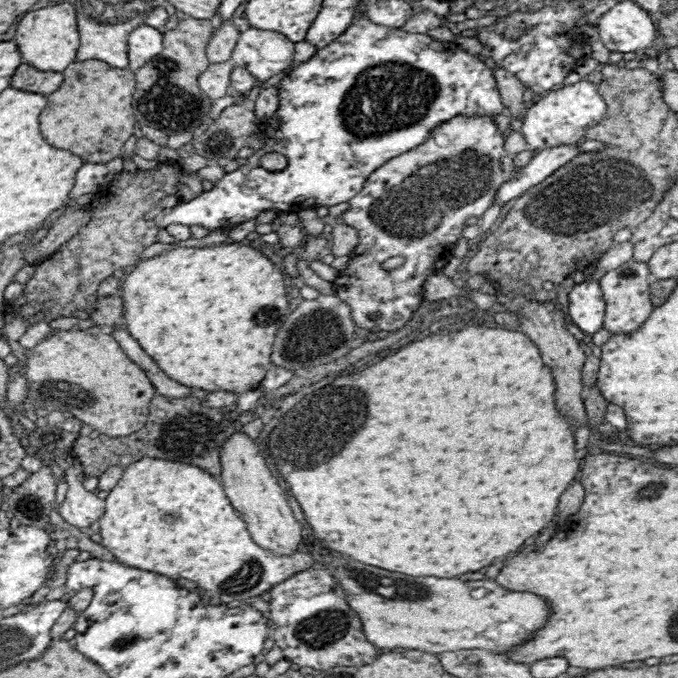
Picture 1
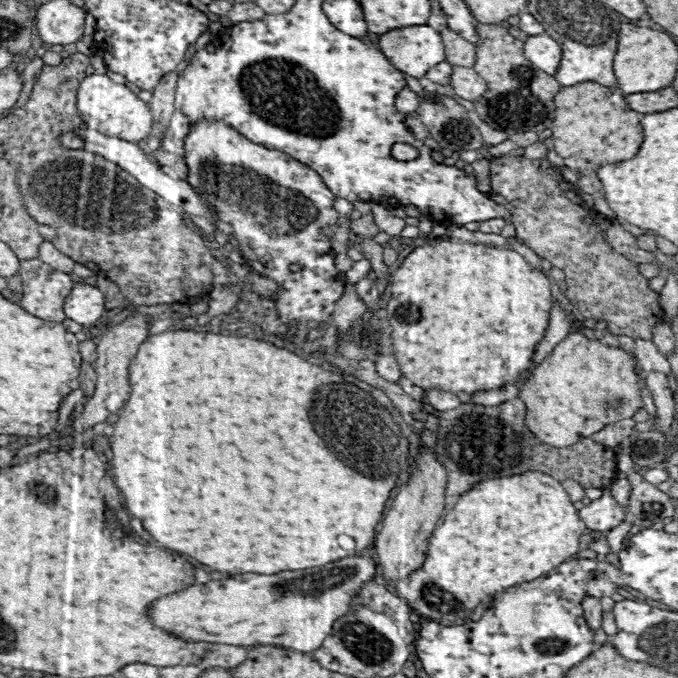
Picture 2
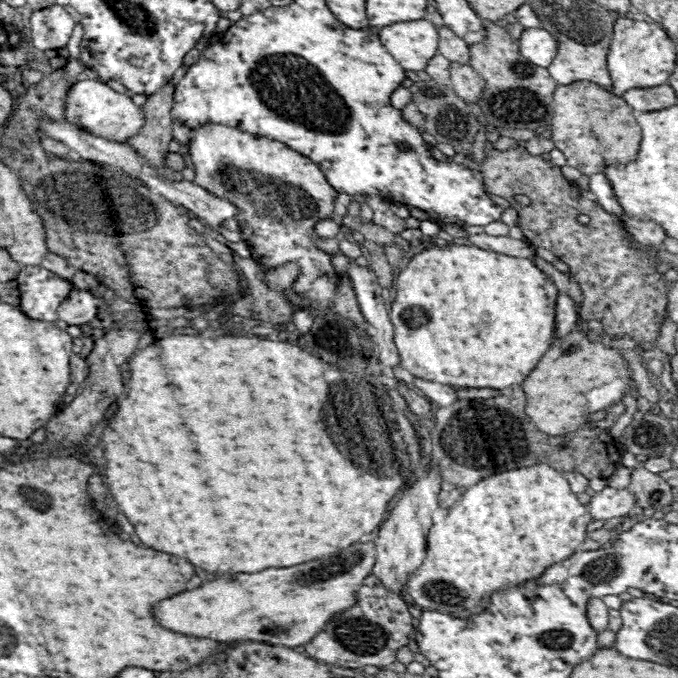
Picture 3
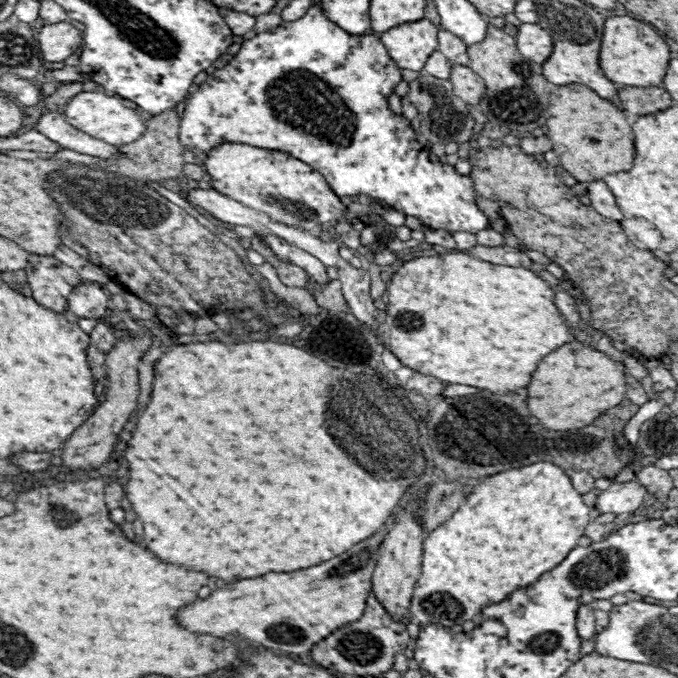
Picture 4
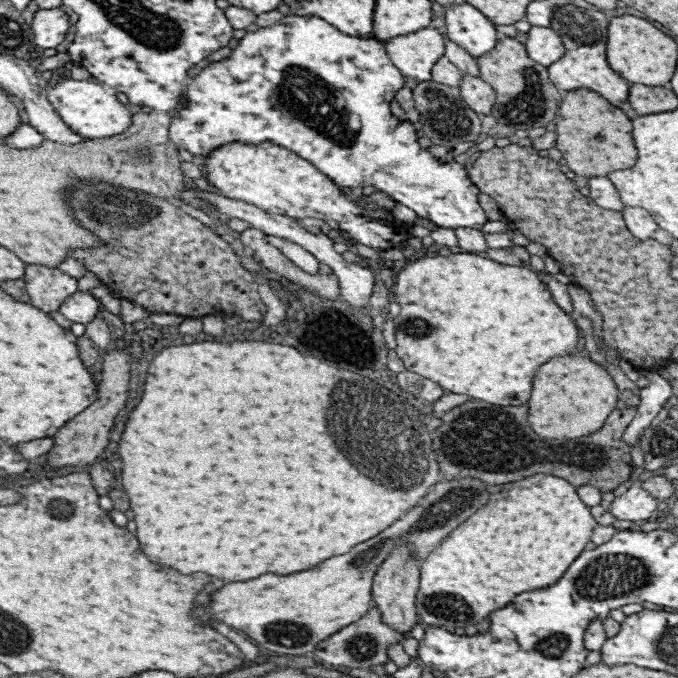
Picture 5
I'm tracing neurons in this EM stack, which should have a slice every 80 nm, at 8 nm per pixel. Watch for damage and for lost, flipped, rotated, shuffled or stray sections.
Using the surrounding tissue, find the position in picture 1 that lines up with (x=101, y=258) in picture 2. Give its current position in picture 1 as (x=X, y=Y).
(x=572, y=260)

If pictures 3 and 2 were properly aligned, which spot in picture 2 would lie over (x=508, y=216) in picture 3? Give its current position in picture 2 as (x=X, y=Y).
(x=504, y=216)

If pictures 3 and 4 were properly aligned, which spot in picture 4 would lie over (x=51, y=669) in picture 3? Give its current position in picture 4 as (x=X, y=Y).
(x=62, y=677)

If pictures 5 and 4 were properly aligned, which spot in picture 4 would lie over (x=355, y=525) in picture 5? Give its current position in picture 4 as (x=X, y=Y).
(x=354, y=522)

